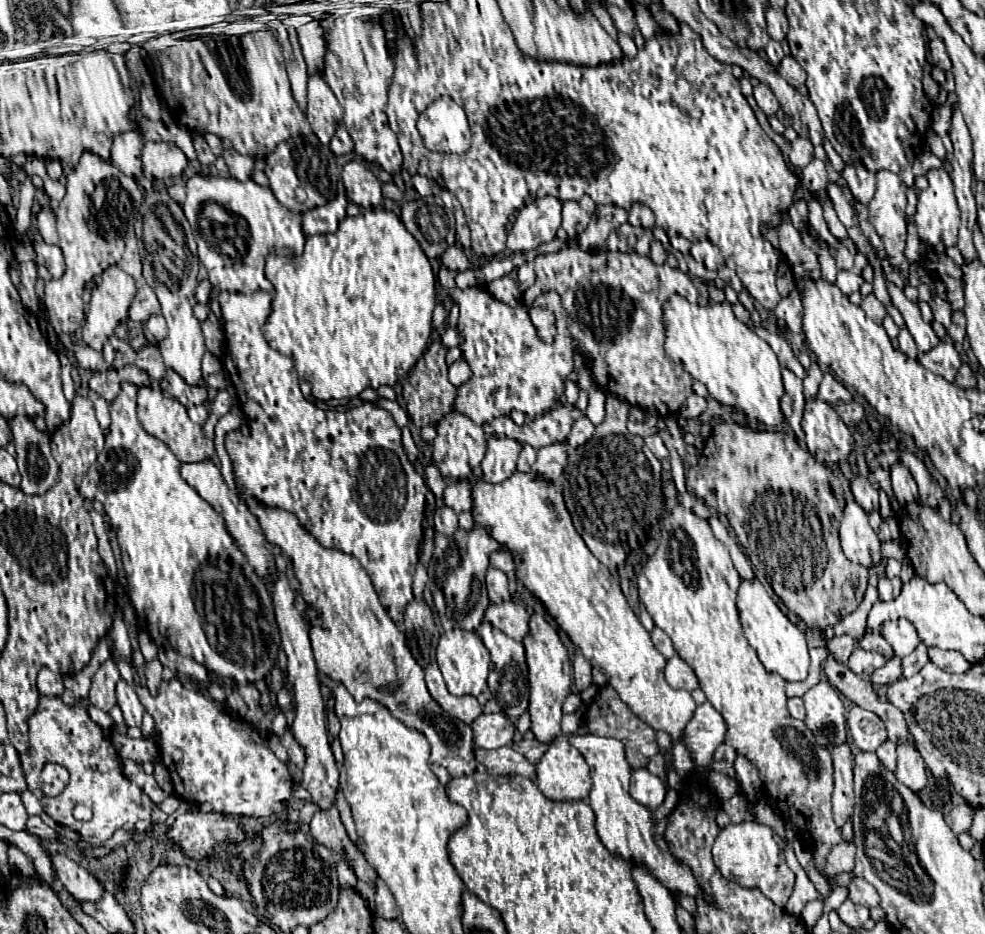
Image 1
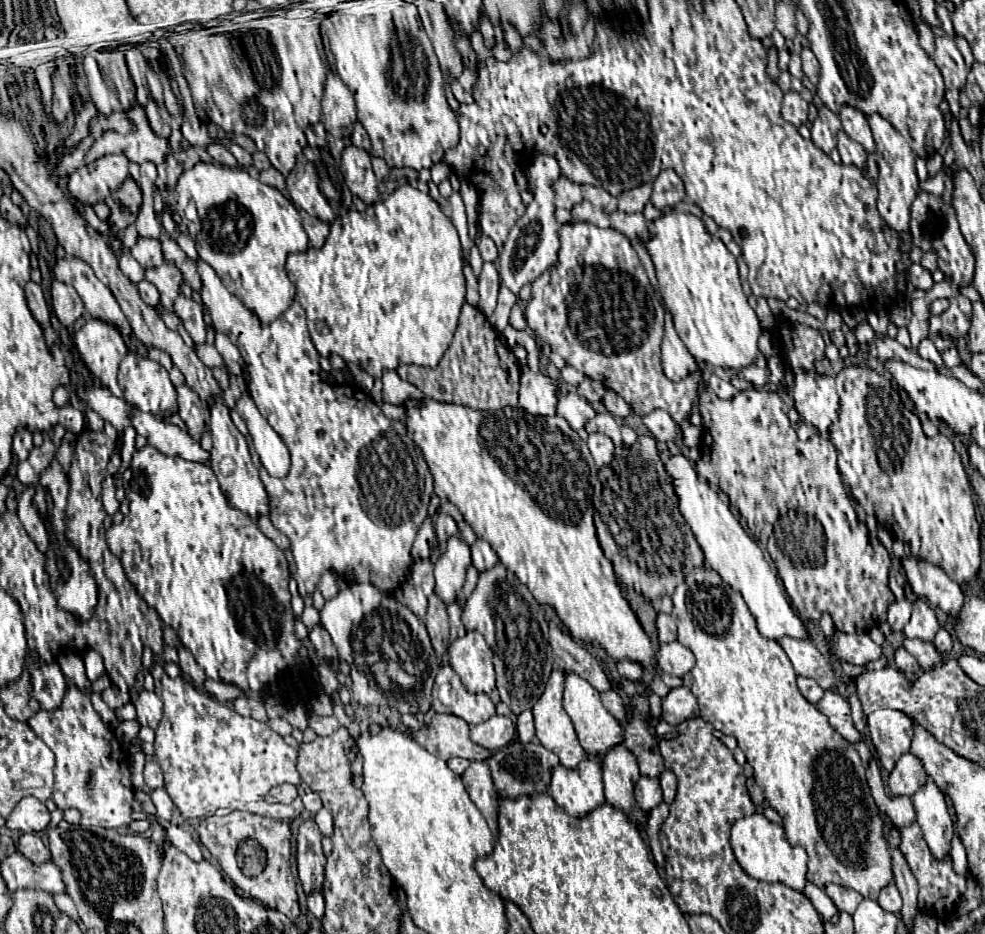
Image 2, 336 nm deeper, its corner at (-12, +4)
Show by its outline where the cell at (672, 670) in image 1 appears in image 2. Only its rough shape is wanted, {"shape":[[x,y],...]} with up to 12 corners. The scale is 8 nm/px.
{"shape":[[673,641],[661,645],[663,673],[683,677],[693,669],[695,657]]}

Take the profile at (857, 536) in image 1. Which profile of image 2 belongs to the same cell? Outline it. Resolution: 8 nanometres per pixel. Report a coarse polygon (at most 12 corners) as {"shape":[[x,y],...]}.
{"shape":[[903,557],[907,583],[947,615],[963,605],[961,587],[941,569]]}

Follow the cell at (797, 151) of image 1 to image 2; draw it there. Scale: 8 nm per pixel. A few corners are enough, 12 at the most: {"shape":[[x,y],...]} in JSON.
{"shape":[[821,107],[811,141],[827,155],[837,145],[837,113]]}

